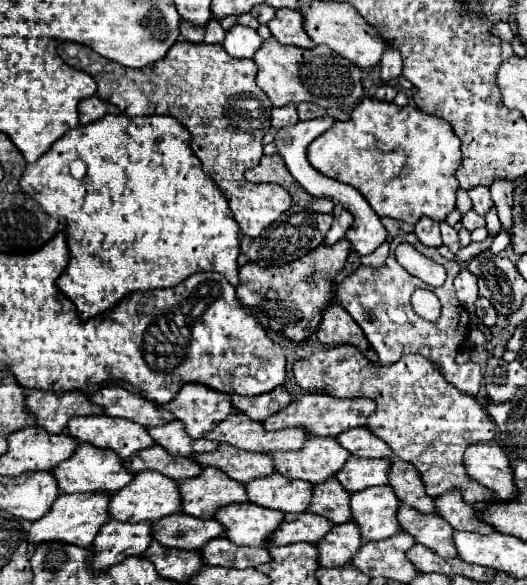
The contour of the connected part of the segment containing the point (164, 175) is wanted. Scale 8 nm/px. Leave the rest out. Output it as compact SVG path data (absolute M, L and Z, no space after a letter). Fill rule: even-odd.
M109 114L103 116L87 126L77 126L73 130L69 130L65 136L61 136L37 162L27 164L23 176L21 176L21 186L23 190L27 190L27 194L31 194L37 202L41 200L41 208L51 214L51 216L63 216L67 220L67 244L69 244L69 264L65 268L65 272L61 274L57 286L59 290L63 290L63 294L67 294L67 298L71 298L71 302L77 306L77 314L81 318L93 318L99 316L107 310L111 310L123 296L127 296L129 292L135 290L153 290L153 288L171 288L179 282L183 282L185 278L189 278L195 272L219 272L223 274L231 284L239 284L237 278L237 256L239 256L239 226L227 206L225 196L221 194L221 190L215 186L215 182L203 174L201 170L201 162L199 158L193 154L193 150L189 148L191 136L187 132L187 128L171 116L123 116L123 114ZM73 160L83 160L87 164L87 174L81 180L75 180L69 174L69 162Z

